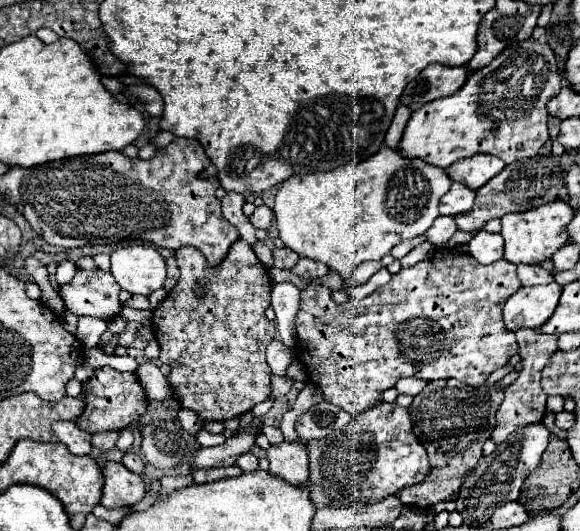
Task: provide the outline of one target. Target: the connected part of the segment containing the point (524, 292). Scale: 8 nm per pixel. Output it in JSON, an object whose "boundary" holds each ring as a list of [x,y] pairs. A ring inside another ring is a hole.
{"boundary":[[[553,281],[539,287],[521,287],[503,307],[503,321],[509,331],[523,327],[539,329],[555,311],[561,287]]]}

